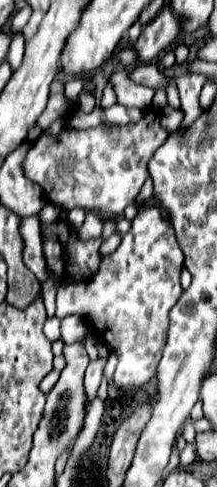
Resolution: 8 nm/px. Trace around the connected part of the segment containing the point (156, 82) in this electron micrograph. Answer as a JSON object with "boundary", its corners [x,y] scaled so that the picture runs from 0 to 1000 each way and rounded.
{"boundary":[[[636,131],[608,148],[590,148],[590,160],[627,172],[664,172],[710,185],[765,185],[783,172],[783,164],[747,148],[728,148],[710,131]]]}

